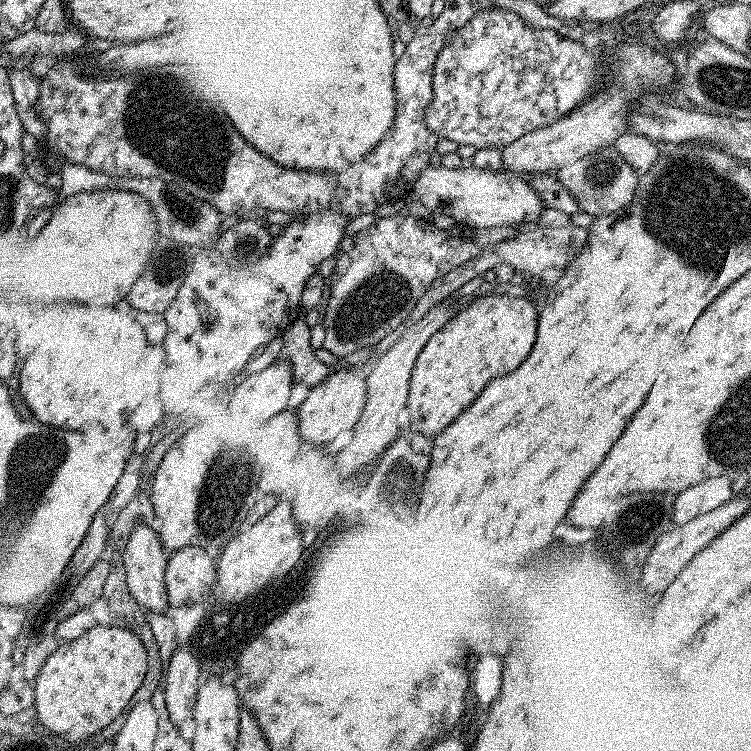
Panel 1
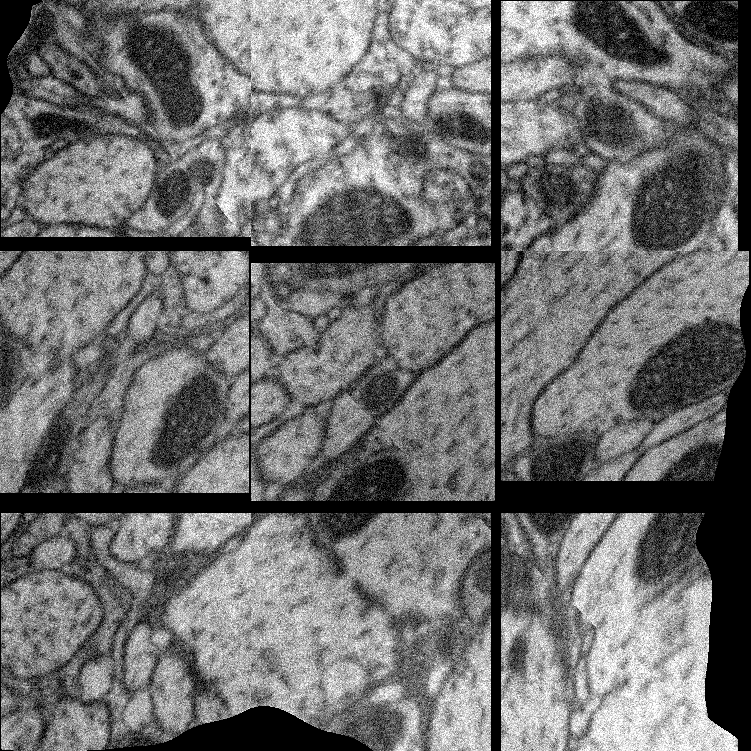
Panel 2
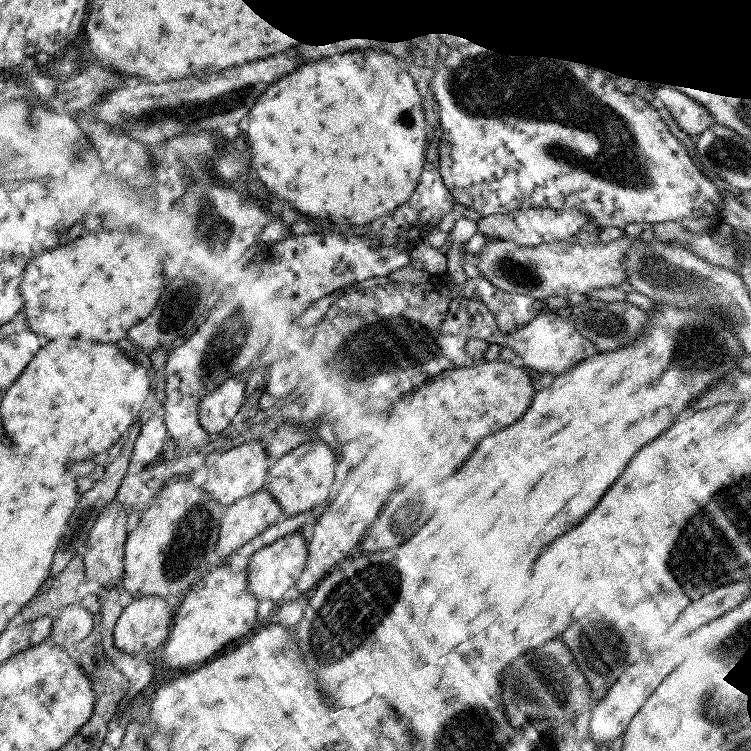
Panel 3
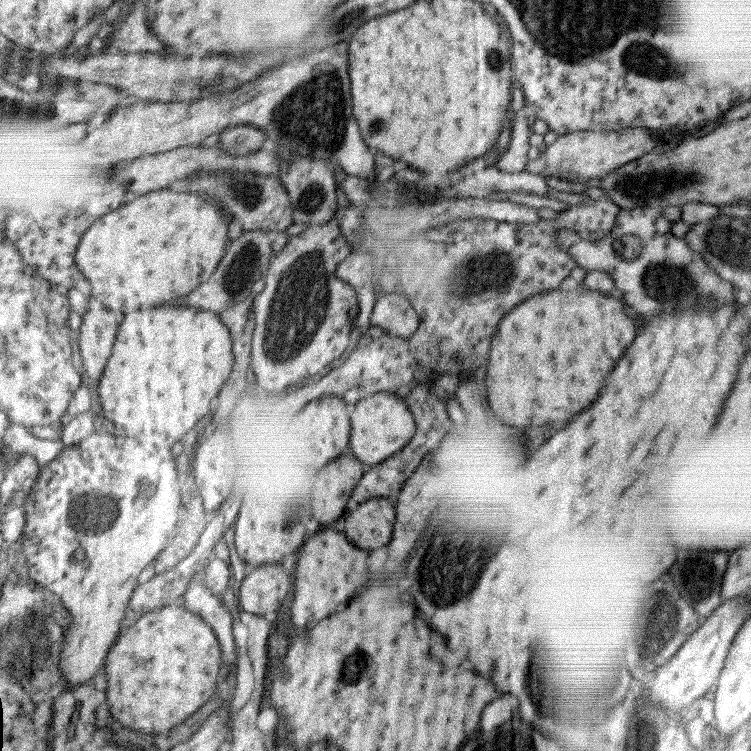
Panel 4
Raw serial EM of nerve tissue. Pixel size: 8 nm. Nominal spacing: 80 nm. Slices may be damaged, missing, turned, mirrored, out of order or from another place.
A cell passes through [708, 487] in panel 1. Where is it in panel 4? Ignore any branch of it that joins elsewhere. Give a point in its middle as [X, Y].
[746, 566]

